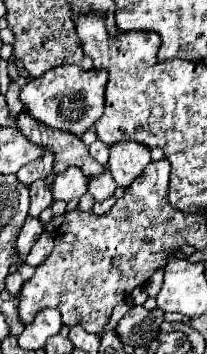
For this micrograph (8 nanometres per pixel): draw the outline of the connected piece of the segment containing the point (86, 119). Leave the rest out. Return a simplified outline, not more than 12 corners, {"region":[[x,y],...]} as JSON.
{"region":[[60,65],[20,99],[54,129],[82,135],[102,117],[108,71]]}

